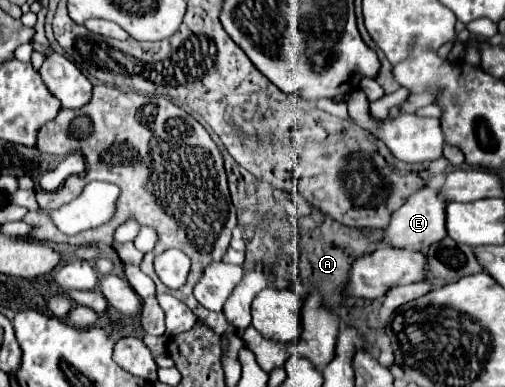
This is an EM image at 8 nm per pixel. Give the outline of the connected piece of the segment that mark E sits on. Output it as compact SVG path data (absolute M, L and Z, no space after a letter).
M424 187L418 189L414 195L410 195L406 199L406 203L396 209L390 217L388 227L384 229L384 239L390 247L394 249L414 249L414 251L424 251L426 247L430 247L432 243L440 241L446 235L446 221L444 221L444 213L446 211L446 203L438 197L436 189Z

